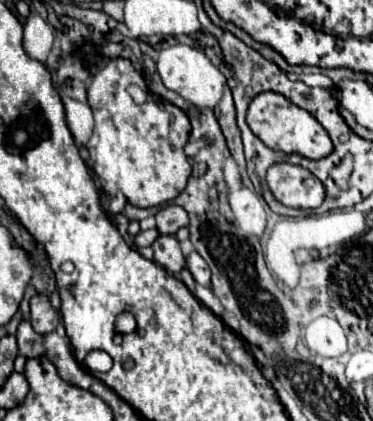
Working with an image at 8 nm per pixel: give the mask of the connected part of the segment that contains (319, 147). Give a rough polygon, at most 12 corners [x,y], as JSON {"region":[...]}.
{"region":[[275,92],[247,124],[267,148],[321,160],[333,150],[309,112]]}

